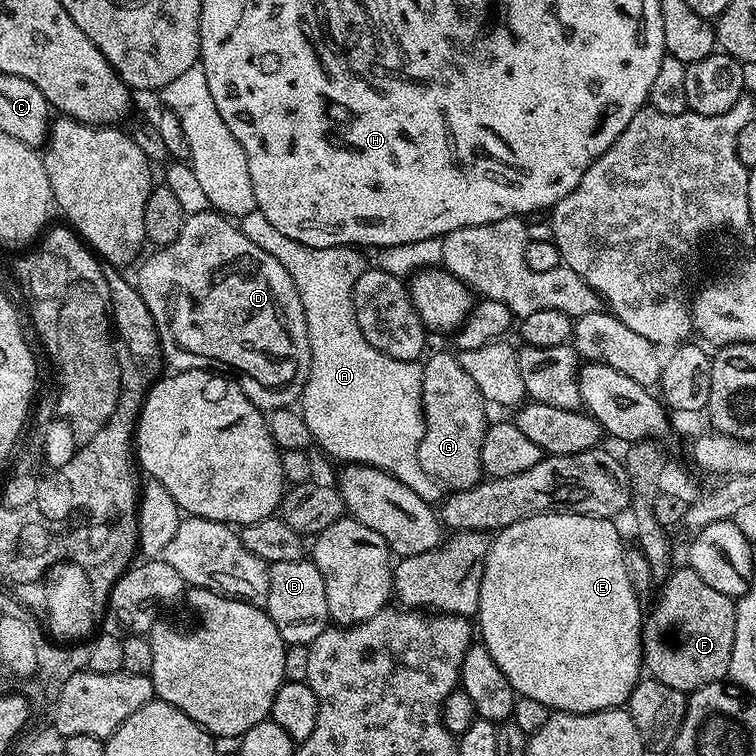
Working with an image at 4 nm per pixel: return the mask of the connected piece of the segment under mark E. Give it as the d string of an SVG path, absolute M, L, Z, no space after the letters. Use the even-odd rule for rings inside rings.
M550 512L540 513L525 520L514 522L508 528L497 531L488 545L488 556L484 559L484 573L480 587L480 611L478 636L490 650L490 658L498 662L498 670L506 674L510 686L517 697L534 698L534 702L542 702L552 712L601 712L607 708L618 708L627 705L634 686L642 679L642 661L644 659L644 643L640 641L640 633L644 631L645 613L640 612L641 597L630 582L630 574L626 574L624 553L626 544L620 541L620 532L611 519L596 516L583 516L578 513Z

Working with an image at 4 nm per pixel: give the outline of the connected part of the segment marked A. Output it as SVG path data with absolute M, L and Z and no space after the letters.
M258 210L239 217L238 227L254 246L262 246L266 254L274 254L282 262L298 290L310 338L310 374L298 411L310 426L318 448L320 444L319 451L336 462L380 468L410 486L418 498L435 505L441 499L442 485L422 470L416 457L416 448L424 436L424 421L400 420L400 404L420 404L422 368L411 360L390 358L390 354L382 354L382 350L374 350L366 342L352 301L354 282L358 282L362 271L356 253L359 251L352 246L311 248L294 242L282 230L270 226L266 214Z

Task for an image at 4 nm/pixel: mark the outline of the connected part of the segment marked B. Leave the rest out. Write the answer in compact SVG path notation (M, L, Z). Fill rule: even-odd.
M308 558L278 562L269 567L268 577L270 590L266 611L274 626L278 626L278 634L282 634L285 645L312 644L314 638L318 638L318 634L322 634L330 626L326 606L326 582L322 582L318 566Z

